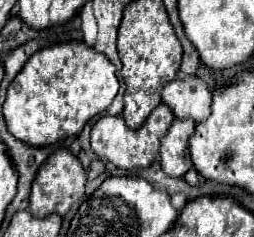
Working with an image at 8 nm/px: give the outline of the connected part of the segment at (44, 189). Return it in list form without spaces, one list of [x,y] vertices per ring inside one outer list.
[[[65,147],[57,149],[45,159],[45,163],[37,171],[37,177],[31,187],[31,197],[29,197],[31,213],[35,217],[45,217],[49,213],[57,213],[63,217],[71,209],[71,205],[83,197],[85,181],[87,181],[87,175],[85,175],[81,161]]]

